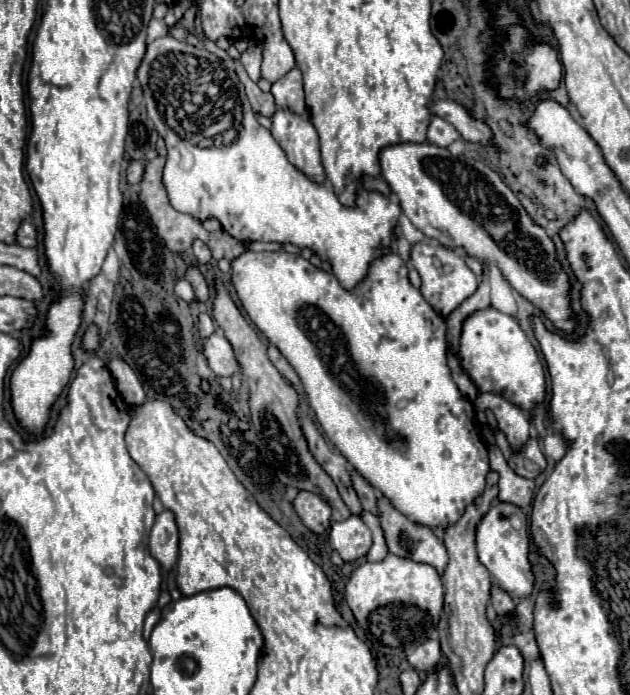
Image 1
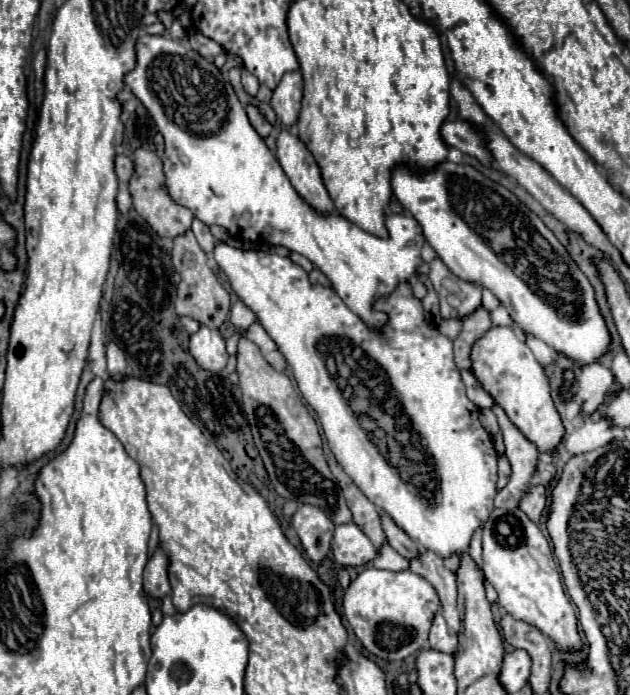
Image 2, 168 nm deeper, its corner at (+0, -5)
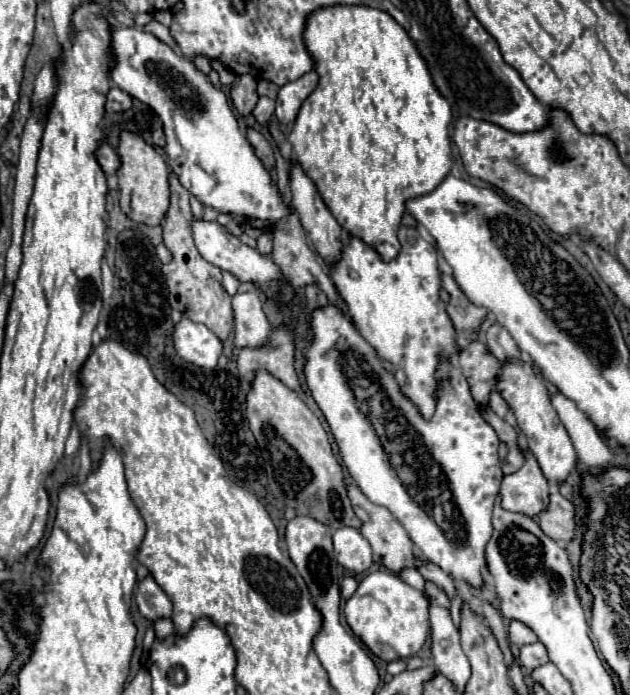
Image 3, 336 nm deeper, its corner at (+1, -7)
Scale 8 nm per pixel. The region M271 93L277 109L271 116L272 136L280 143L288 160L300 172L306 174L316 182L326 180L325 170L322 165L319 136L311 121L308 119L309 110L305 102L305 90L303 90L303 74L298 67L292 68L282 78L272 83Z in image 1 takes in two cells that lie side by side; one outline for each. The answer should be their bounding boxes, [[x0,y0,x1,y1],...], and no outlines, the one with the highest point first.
[[271,67,309,119],[269,108,325,181]]

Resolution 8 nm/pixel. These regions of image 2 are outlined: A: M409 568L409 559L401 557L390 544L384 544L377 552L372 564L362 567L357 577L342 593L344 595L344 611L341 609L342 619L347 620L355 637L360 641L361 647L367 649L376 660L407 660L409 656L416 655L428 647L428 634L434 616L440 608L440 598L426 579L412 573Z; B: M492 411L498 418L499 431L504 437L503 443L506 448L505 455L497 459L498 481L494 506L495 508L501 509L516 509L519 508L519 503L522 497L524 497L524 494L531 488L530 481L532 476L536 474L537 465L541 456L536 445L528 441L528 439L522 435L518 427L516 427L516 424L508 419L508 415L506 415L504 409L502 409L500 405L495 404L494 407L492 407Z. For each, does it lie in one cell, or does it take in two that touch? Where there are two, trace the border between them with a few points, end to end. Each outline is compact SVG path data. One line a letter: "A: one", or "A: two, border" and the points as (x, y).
A: two, border (370, 564), (387, 570), (408, 570)
B: two, border (506, 455), (510, 466), (509, 477), (505, 485), (497, 490)

